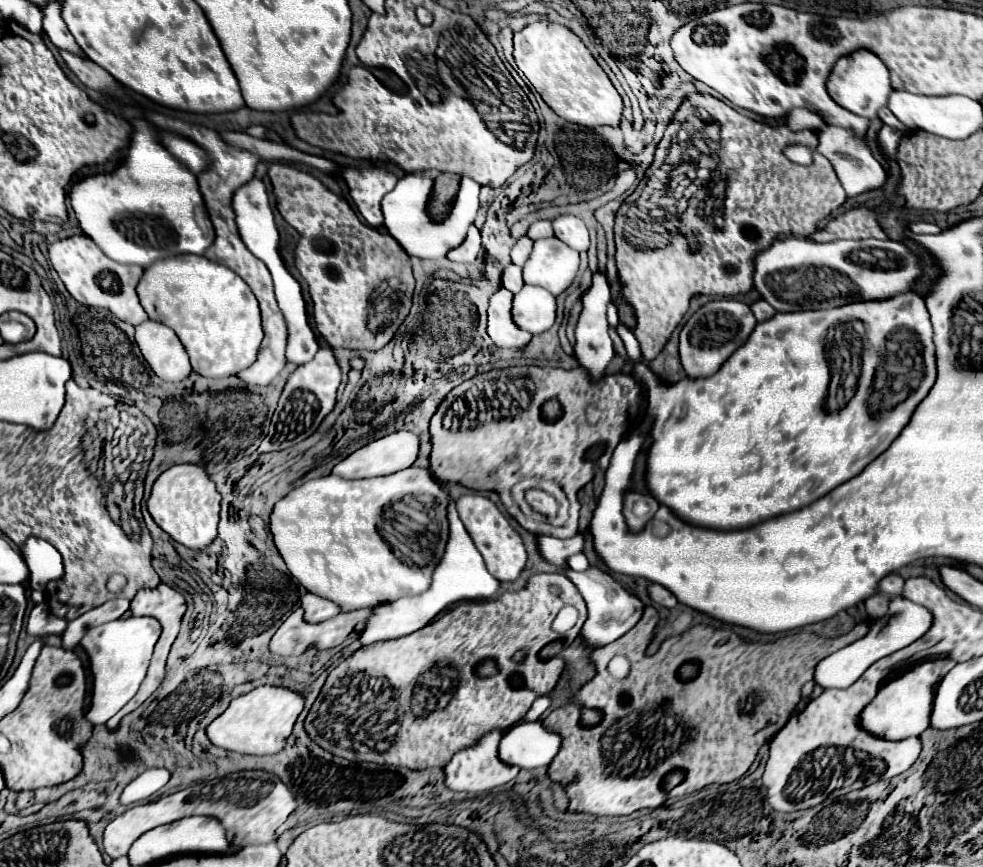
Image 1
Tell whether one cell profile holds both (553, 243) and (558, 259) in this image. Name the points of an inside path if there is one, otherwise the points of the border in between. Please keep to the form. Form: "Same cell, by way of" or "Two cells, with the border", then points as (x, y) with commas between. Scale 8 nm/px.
Same cell, by way of (558, 251)

